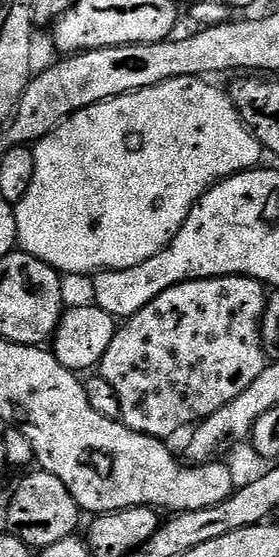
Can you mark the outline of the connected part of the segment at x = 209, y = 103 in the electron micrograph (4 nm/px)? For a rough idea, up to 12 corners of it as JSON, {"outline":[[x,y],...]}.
{"outline":[[188,75],[33,147],[20,250],[131,269],[263,148]]}

